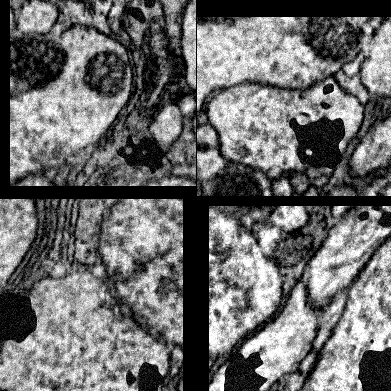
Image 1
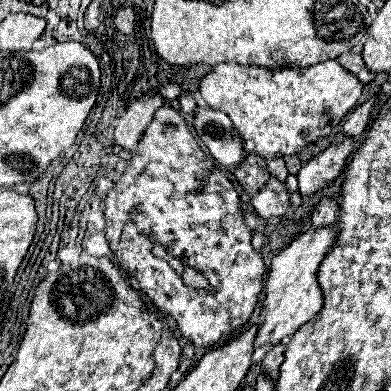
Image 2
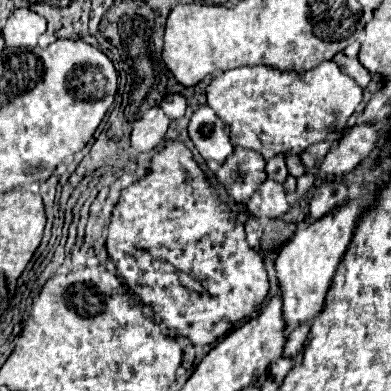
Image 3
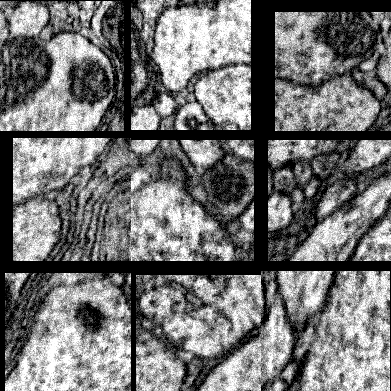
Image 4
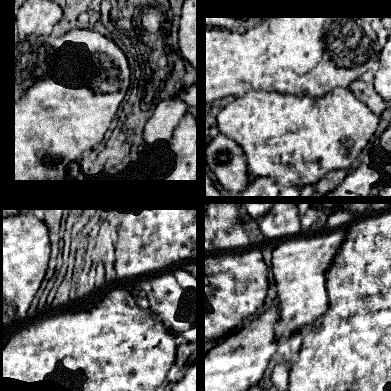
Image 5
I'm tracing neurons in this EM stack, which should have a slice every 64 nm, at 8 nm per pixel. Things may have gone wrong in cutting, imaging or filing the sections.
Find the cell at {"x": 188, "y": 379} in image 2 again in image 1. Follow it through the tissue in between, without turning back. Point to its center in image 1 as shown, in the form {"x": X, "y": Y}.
{"x": 274, "y": 352}

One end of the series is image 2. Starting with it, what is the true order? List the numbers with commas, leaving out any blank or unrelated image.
2, 5, 3, 4, 1

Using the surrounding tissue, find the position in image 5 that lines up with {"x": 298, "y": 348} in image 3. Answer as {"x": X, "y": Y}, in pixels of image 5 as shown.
{"x": 301, "y": 343}

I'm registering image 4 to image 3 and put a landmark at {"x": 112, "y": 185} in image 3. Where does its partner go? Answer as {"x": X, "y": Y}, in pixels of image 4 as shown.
{"x": 128, "y": 187}

